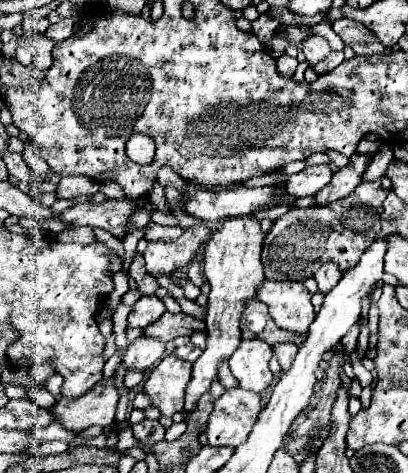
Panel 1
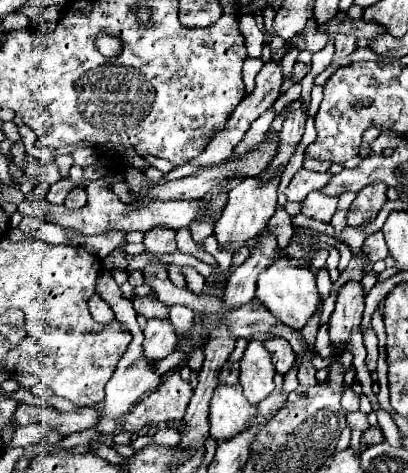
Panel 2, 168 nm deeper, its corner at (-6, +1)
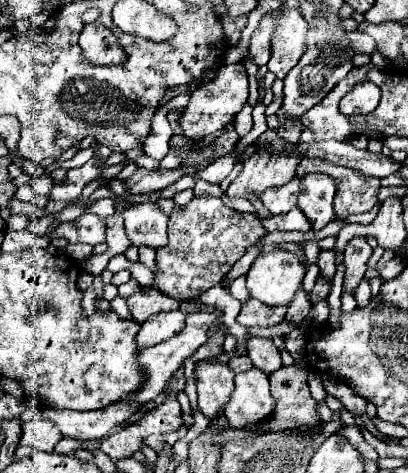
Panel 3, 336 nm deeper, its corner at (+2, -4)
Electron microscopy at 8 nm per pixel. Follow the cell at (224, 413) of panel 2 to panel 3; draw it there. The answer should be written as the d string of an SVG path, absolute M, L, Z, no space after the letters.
M216 358L200 360L194 366L194 380L198 388L198 406L208 420L218 416L218 408L226 406L234 390L234 372L228 364L218 364Z

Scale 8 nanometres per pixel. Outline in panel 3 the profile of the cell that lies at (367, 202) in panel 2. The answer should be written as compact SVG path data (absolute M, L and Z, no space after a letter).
M304 158L298 164L298 174L308 172L324 172L336 180L336 196L334 196L334 212L336 216L350 216L368 212L378 202L380 180L364 176L356 170L348 170L342 166L334 166L328 162L320 162L318 158Z

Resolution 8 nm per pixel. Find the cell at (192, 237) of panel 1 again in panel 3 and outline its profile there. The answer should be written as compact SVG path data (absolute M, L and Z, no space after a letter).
M156 202L134 204L122 210L122 216L126 236L134 246L152 246L152 248L166 246L168 216L160 210L160 204Z

